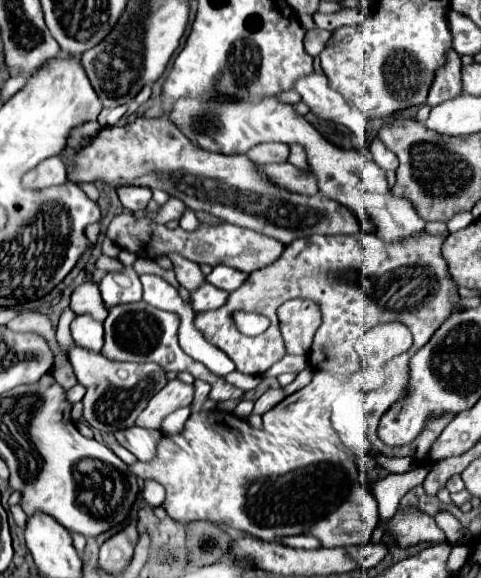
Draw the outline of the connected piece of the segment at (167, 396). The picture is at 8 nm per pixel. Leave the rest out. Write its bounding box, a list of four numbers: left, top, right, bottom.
[137,378,194,429]

